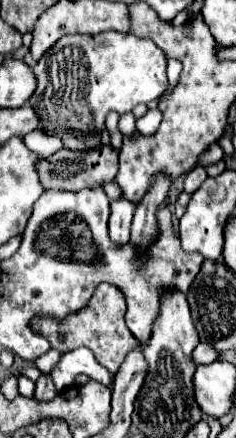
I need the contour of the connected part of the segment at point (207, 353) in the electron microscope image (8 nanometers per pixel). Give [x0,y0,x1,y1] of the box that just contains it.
[191,343,217,363]

